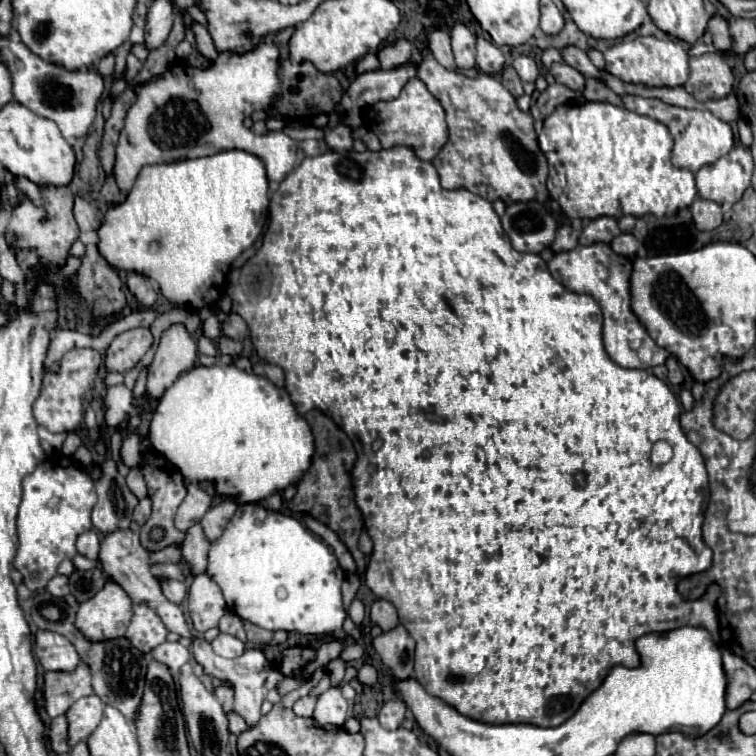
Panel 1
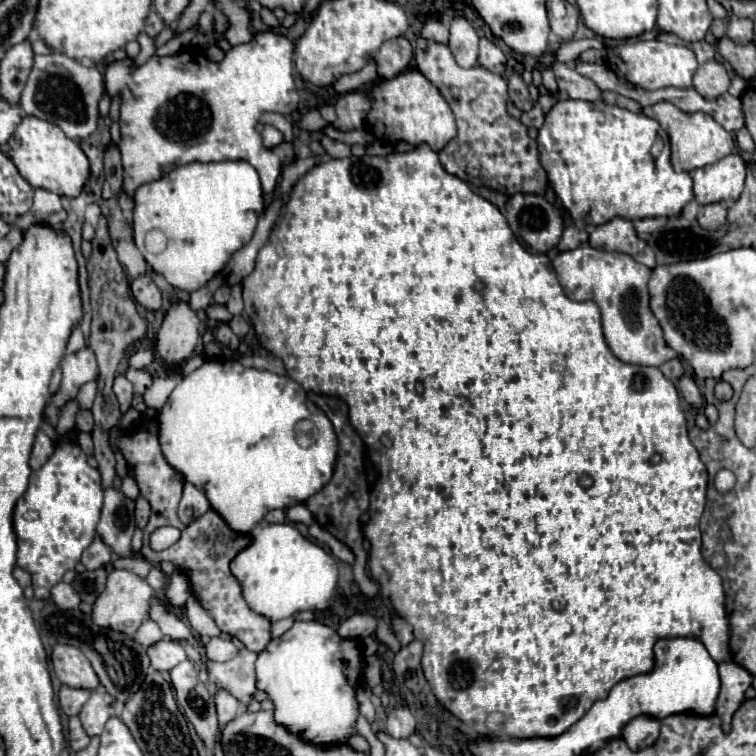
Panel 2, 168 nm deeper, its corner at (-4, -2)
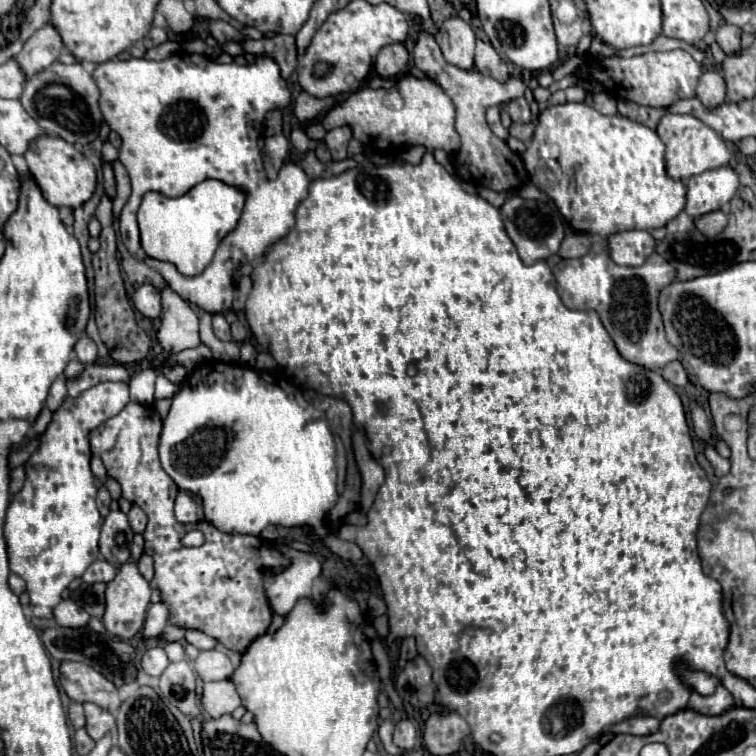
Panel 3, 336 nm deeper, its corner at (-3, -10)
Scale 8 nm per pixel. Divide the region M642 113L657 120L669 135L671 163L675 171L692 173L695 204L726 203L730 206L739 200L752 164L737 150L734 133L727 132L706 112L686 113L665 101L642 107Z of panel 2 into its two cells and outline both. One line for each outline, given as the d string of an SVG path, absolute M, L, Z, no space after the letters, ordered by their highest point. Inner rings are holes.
M657 102L652 106L642 107L642 113L661 124L669 135L671 163L677 172L692 173L696 168L703 168L722 160L737 150L734 133L727 132L713 116L706 112L686 113L669 102Z
M735 150L734 153L725 156L724 159L718 160L716 163L708 164L703 168L696 168L695 171L692 171L695 204L726 203L728 206L732 205L736 200L739 200L741 193L743 193L750 168L752 168L752 164L749 158L739 150Z

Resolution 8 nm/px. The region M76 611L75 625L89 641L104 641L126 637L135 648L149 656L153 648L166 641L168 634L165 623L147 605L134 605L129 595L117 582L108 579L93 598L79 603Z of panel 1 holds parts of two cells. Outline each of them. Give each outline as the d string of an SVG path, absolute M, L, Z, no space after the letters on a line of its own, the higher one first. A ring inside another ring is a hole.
M108 579L93 598L79 603L75 625L89 641L126 637L134 603L117 582Z
M134 605L131 623L126 638L141 653L149 656L153 648L166 641L168 631L161 618L147 605Z

